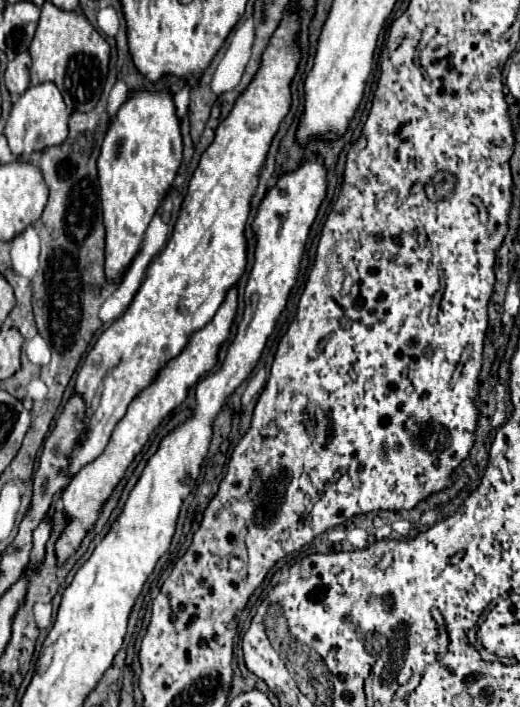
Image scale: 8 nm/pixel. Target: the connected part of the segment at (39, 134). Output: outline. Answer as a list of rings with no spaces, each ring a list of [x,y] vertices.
[[[55,83],[29,87],[13,105],[5,125],[5,137],[9,141],[11,153],[15,157],[27,157],[33,151],[43,151],[47,147],[61,145],[67,139],[67,121],[69,121],[69,113]]]

